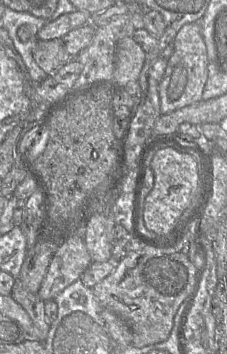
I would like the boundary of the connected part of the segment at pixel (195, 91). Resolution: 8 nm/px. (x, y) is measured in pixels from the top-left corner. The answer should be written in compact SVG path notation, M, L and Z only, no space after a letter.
M199 22L184 25L173 41L174 51L159 83L161 114L200 102L208 78L207 49Z

